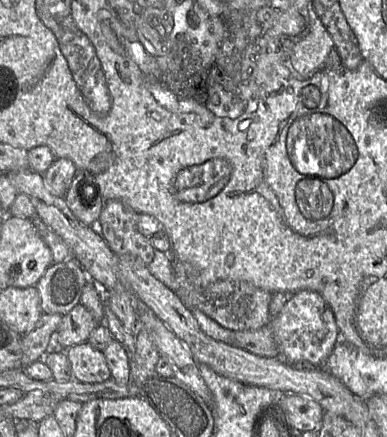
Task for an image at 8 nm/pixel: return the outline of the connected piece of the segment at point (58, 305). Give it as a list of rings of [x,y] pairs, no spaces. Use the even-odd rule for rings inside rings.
[[[75,258],[52,264],[35,285],[40,296],[43,314],[67,314],[80,304],[83,289],[90,281],[84,268]]]

